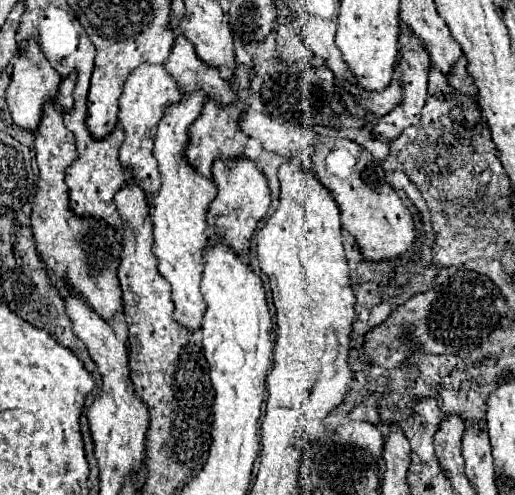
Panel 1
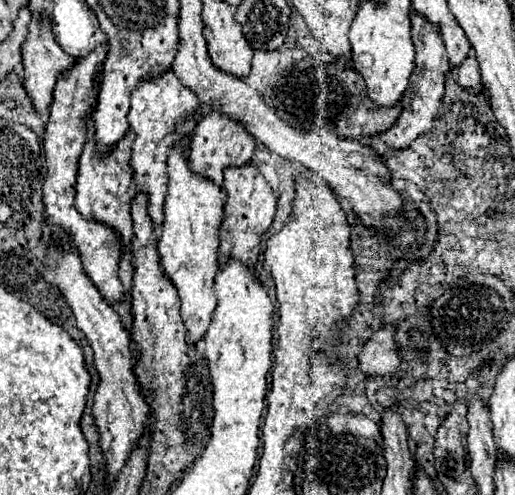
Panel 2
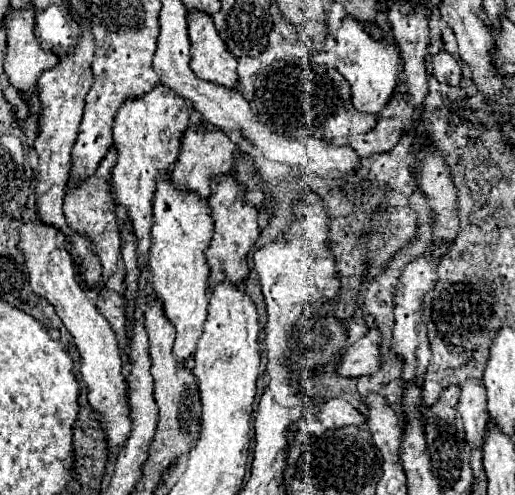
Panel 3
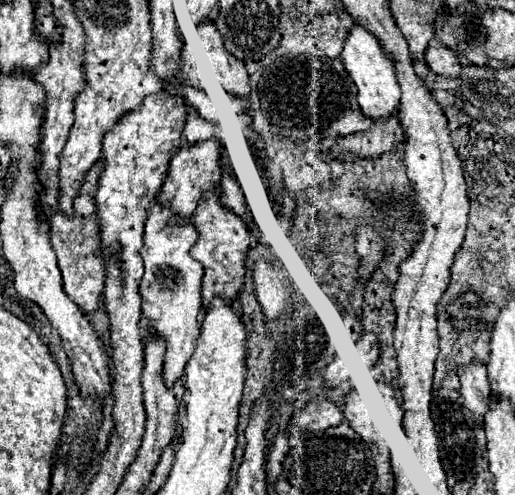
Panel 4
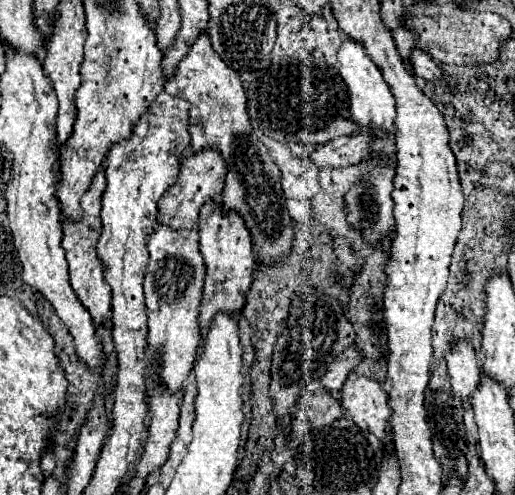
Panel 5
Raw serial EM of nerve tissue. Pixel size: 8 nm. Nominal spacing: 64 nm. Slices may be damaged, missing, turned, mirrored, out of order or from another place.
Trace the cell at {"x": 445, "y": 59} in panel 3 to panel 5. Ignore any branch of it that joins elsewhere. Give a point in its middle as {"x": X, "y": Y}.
{"x": 424, "y": 66}

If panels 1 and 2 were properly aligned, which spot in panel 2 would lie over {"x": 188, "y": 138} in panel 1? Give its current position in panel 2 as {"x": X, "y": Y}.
{"x": 201, "y": 135}

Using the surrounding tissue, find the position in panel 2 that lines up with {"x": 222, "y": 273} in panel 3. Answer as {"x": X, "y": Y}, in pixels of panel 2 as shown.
{"x": 231, "y": 271}

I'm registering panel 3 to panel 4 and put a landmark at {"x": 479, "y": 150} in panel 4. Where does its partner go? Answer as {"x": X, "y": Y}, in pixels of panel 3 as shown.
{"x": 472, "y": 153}

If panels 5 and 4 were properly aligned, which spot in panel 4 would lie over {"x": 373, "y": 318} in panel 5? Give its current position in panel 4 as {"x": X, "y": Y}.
{"x": 380, "y": 315}

